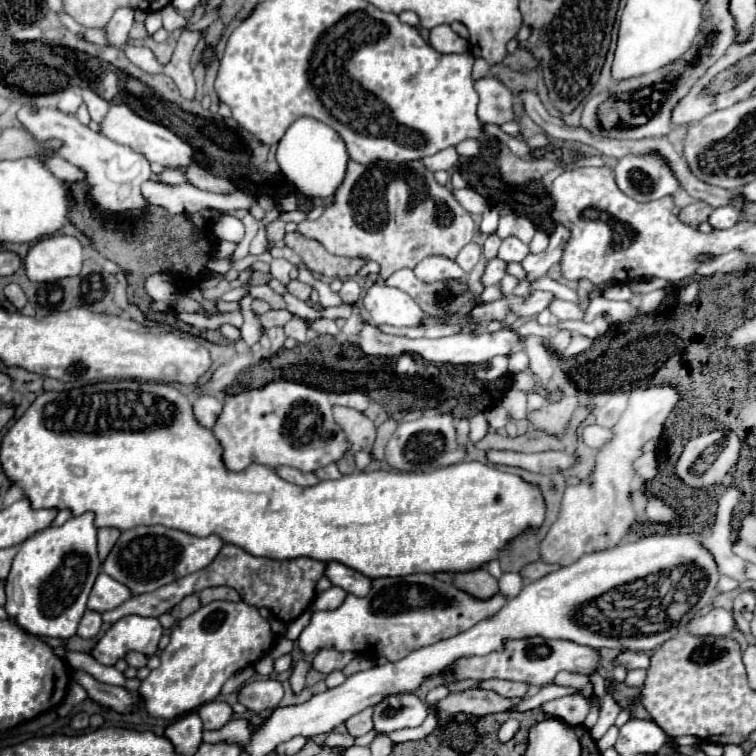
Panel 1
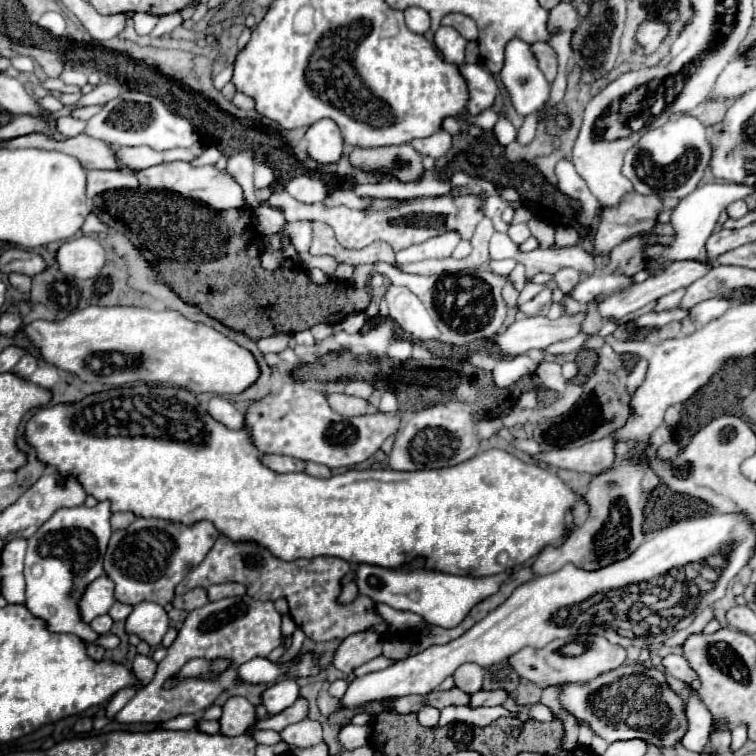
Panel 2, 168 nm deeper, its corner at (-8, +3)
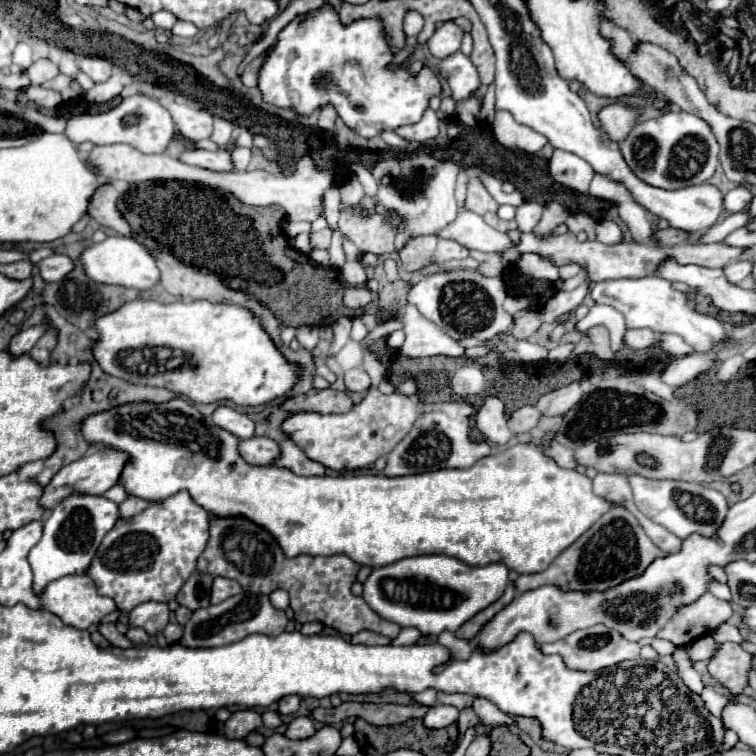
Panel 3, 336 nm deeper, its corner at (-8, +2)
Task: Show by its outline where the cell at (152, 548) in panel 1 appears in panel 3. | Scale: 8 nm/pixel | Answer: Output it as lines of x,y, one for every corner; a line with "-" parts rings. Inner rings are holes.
188,492
150,502
140,514
116,522
98,546
86,574
96,582
98,594
110,596
122,612
148,600
170,602
196,570
196,560
208,544
208,524
210,514

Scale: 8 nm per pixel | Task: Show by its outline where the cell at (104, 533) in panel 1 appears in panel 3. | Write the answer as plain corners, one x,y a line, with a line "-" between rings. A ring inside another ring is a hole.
128,496
122,504
120,504
120,516
122,518
132,518
136,514
140,514
150,502
148,500
142,500
138,496

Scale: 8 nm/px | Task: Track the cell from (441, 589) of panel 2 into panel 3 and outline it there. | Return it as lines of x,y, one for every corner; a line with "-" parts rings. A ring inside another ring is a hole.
412,556
412,558
402,558
394,564
376,568
368,580
364,582
364,594
362,598
378,616
384,620
390,620
398,624
400,628
414,626
422,634
440,634
444,630
456,632
466,620
470,620
474,614
478,614
482,608
490,606
494,600
502,596
508,584
508,568
504,564
488,564
488,566
468,566
462,560
450,558
450,556

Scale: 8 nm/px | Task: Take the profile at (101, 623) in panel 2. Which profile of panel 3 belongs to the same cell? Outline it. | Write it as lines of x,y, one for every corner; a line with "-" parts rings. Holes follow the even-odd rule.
100,624
98,630
100,630
100,634
102,634
112,646
118,646
118,648
130,648
130,646
132,646
132,642
130,642
124,634
118,632
116,624

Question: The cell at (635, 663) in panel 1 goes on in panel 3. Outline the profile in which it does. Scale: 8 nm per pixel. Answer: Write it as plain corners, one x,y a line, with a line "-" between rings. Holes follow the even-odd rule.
706,686
706,690
702,692
702,700
706,702
706,708
708,708
714,716
720,716
720,712
722,712
724,704
726,704
728,700
734,700
734,696
732,696
732,698
728,698
724,690
722,690
722,694
720,694
720,692
716,692
714,688

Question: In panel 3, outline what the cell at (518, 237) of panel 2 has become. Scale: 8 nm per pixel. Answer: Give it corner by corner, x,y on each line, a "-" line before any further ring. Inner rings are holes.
524,202
516,210
516,222
520,226
520,232
532,232
534,226
542,218
542,206
538,202

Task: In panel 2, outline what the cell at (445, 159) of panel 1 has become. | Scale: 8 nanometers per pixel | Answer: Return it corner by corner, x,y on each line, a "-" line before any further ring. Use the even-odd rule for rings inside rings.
444,131
436,133
436,135
430,135
426,139
414,139
412,141
412,147
422,153
422,155
428,155
432,159
444,159
452,153
452,147
454,147
452,136

